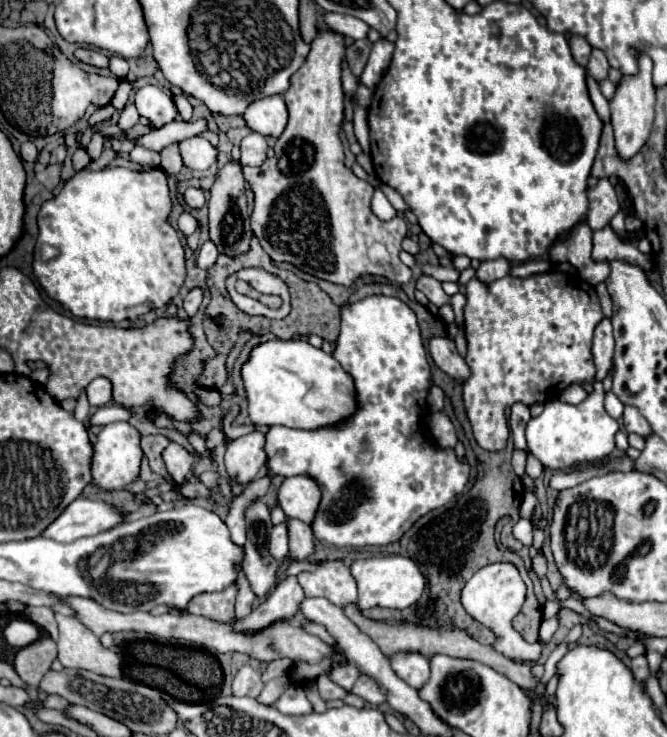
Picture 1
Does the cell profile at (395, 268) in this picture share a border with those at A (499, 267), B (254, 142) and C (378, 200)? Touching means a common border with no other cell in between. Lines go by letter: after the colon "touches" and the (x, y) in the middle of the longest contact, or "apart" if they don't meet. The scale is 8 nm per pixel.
A: apart
B: touches (255, 166)
C: touches (374, 213)

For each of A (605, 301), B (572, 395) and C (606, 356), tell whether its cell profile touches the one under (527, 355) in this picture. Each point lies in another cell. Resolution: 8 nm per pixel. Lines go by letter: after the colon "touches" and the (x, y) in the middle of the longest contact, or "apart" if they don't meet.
A: touches (599, 302)
B: touches (569, 385)
C: touches (591, 350)

